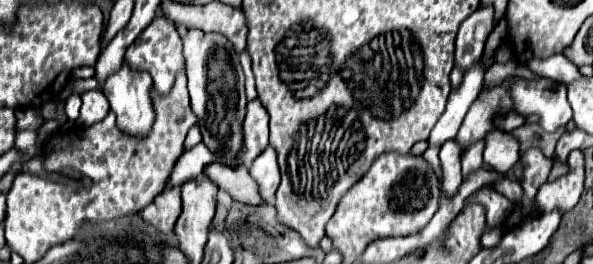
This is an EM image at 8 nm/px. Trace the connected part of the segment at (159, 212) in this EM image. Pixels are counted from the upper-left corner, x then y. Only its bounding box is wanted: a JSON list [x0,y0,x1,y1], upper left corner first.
[138,185,180,235]

